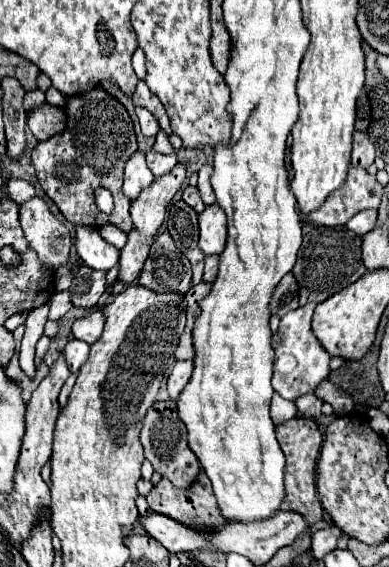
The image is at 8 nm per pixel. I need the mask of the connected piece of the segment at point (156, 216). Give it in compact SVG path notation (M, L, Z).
M178 163L168 175L154 179L154 183L148 189L144 189L144 193L140 193L140 197L136 201L132 201L130 215L132 215L132 221L134 221L134 229L128 233L128 241L120 249L120 269L118 269L118 281L122 281L124 285L130 285L138 279L138 275L144 267L144 261L148 257L150 245L152 245L154 237L158 235L158 229L164 223L166 207L168 207L170 199L176 195L176 191L182 187L184 177L186 177L186 167L182 163Z

